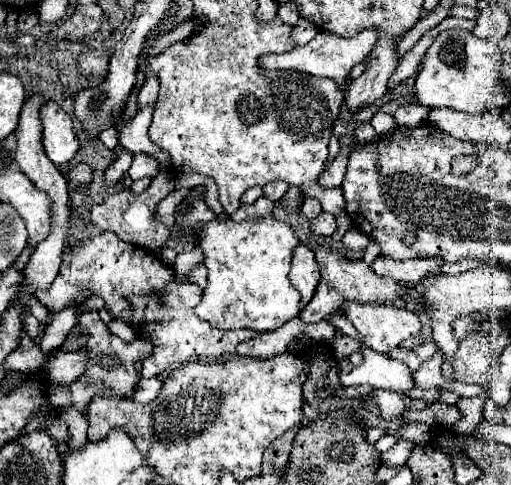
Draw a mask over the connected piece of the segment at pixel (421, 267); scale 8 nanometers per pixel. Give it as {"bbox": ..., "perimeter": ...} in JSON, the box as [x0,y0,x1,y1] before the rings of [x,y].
{"bbox":[372,256,440,286],"perimeter":[[[378,256],[372,264],[374,272],[380,274],[380,276],[390,276],[394,278],[396,282],[400,284],[406,284],[406,286],[412,286],[416,282],[420,282],[420,278],[426,278],[430,272],[432,274],[440,274],[440,258],[428,258],[428,260],[404,260],[404,262],[396,262],[396,260],[390,260],[386,256]]]}

